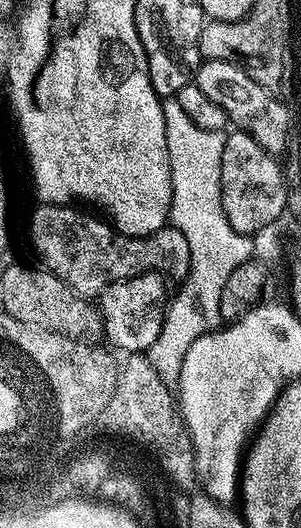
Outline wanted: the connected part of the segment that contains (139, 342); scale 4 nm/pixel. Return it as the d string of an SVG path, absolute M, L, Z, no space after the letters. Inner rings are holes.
M143 273L105 287L98 297L98 317L101 322L104 320L104 333L108 336L106 341L109 346L139 354L152 346L154 339L158 337L170 301L170 289L168 293L164 284L166 281L161 274Z

